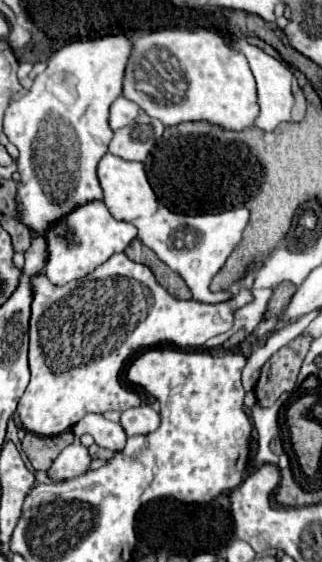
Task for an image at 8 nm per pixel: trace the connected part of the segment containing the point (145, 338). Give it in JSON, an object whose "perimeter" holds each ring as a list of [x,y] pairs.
{"perimeter":[[[124,253],[112,255],[104,265],[100,265],[94,273],[78,281],[72,281],[64,287],[52,287],[46,275],[38,275],[32,279],[34,287],[34,303],[32,303],[32,319],[30,319],[30,383],[20,397],[18,415],[24,429],[36,435],[60,435],[72,425],[76,425],[86,413],[106,413],[106,411],[124,411],[128,407],[140,405],[140,395],[124,377],[126,365],[140,351],[152,347],[174,345],[178,349],[196,349],[202,347],[210,337],[228,331],[234,323],[234,311],[252,301],[250,291],[246,289],[246,279],[240,281],[240,293],[232,301],[206,305],[190,301],[178,301],[164,287],[160,287],[148,271],[148,267],[140,263],[132,263]]]}

